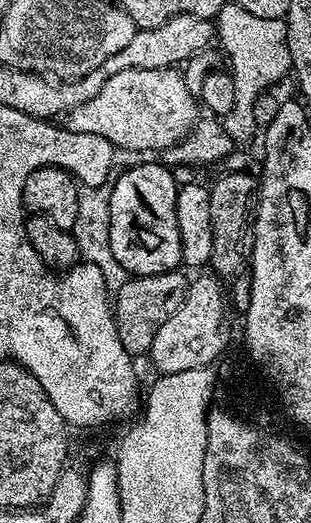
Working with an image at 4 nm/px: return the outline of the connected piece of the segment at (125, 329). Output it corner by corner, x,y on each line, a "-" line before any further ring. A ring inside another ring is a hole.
180,271
170,273
155,273
138,277
129,276
126,283
122,283
120,289
114,293
114,316
116,318
116,330
118,339
126,347
126,351
133,355
147,354
154,342
154,337
162,323
182,306
186,299
186,293
189,286
189,278
184,278

